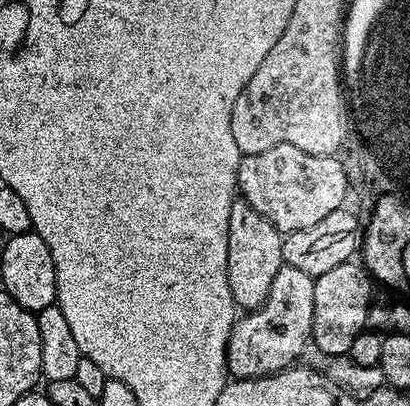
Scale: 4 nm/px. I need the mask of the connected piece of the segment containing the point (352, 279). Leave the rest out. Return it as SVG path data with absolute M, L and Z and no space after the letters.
M350 260L323 272L313 280L315 284L315 316L313 317L313 337L315 343L328 354L348 355L355 336L367 326L369 305L375 300L375 283L368 270L360 261Z

